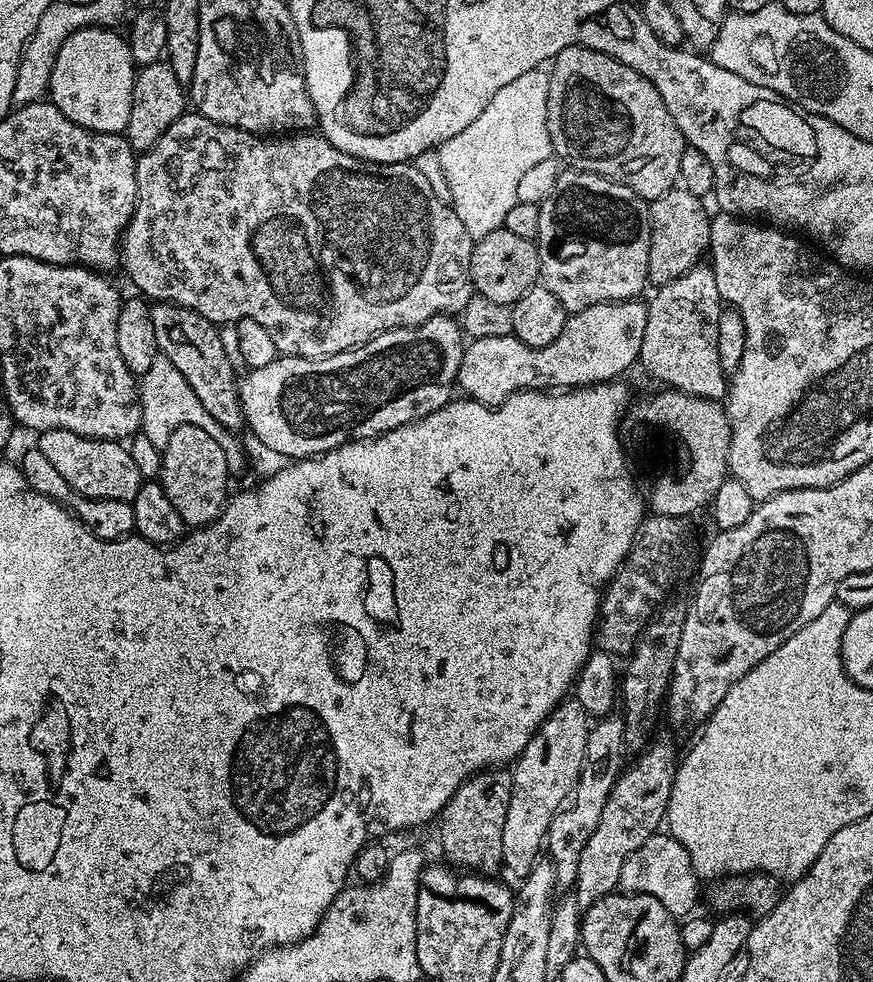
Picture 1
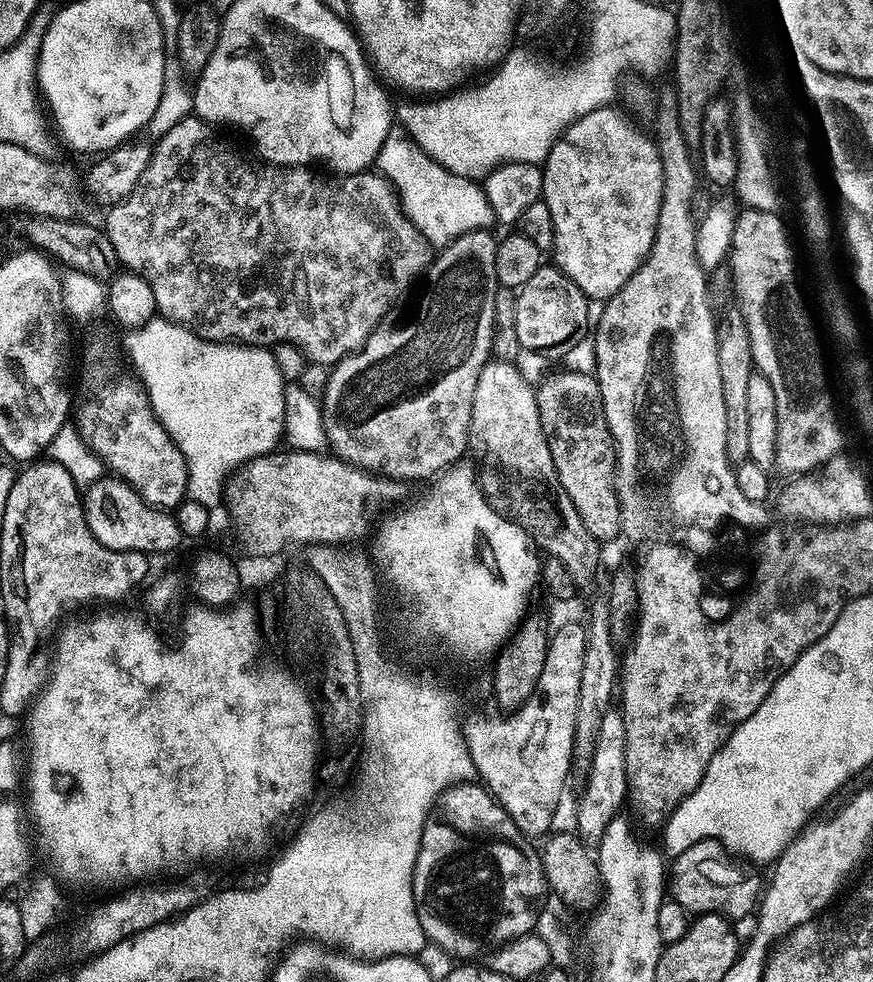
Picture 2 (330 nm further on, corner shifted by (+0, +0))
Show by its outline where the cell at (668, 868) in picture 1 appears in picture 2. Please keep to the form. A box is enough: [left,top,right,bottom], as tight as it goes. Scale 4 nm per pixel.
[670,840,758,917]

